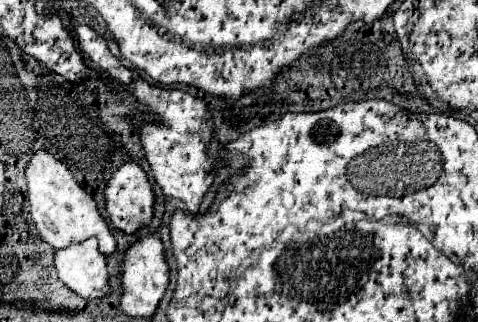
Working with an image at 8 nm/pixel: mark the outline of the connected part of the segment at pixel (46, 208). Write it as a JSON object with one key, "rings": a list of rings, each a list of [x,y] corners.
{"rings":[[[46,151],[36,153],[28,163],[26,181],[30,193],[30,215],[46,243],[50,243],[54,249],[66,249],[70,243],[82,243],[90,237],[96,237],[100,243],[98,249],[104,257],[116,251],[116,239],[110,233],[108,223],[100,215],[96,201],[76,183],[62,161],[54,159]]]}

